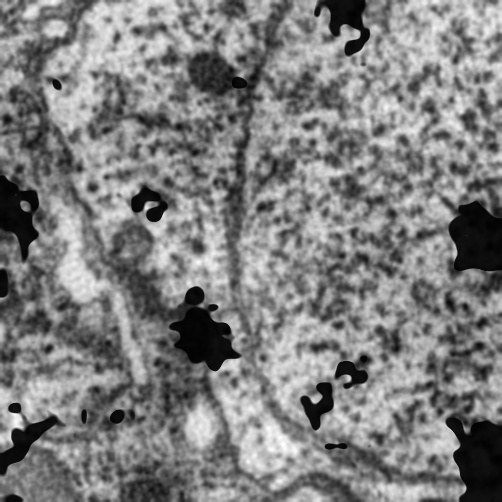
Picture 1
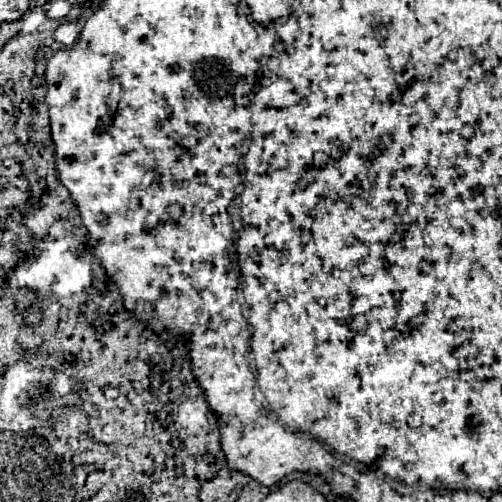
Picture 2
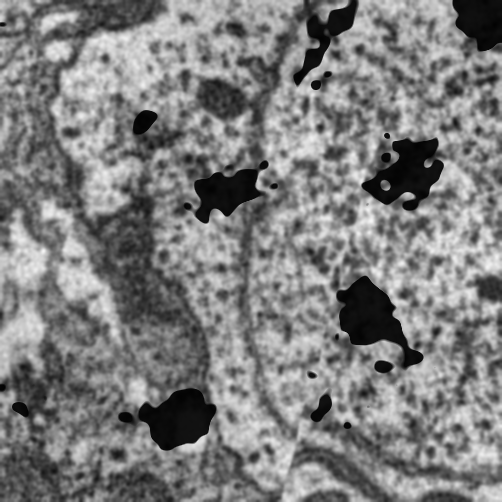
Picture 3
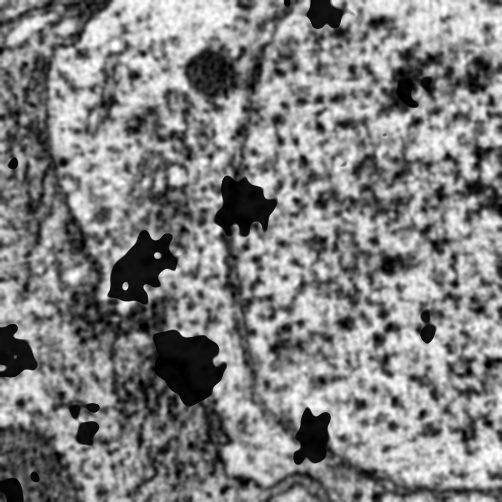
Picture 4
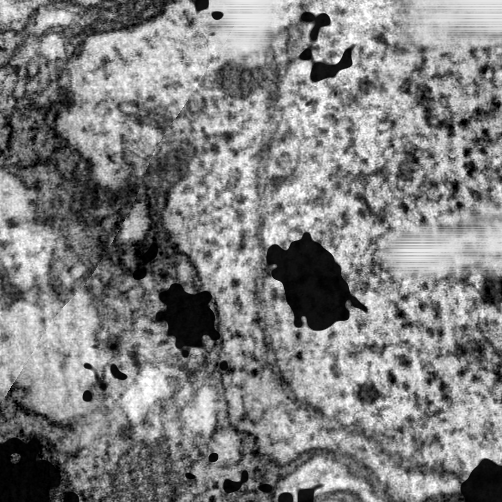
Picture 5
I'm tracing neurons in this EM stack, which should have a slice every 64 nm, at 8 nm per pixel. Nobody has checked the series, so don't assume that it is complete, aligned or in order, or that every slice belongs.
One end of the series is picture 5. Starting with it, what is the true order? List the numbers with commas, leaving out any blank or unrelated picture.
5, 3, 1, 2, 4

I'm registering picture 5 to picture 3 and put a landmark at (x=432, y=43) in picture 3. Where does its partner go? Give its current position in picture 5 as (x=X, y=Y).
(x=436, y=45)

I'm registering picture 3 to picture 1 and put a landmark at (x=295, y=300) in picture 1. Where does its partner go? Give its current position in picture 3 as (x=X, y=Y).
(x=300, y=321)

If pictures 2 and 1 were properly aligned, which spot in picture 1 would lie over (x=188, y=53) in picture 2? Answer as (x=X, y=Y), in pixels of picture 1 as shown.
(x=181, y=44)

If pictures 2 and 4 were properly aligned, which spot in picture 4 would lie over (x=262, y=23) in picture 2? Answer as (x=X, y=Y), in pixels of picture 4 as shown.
(x=262, y=23)

